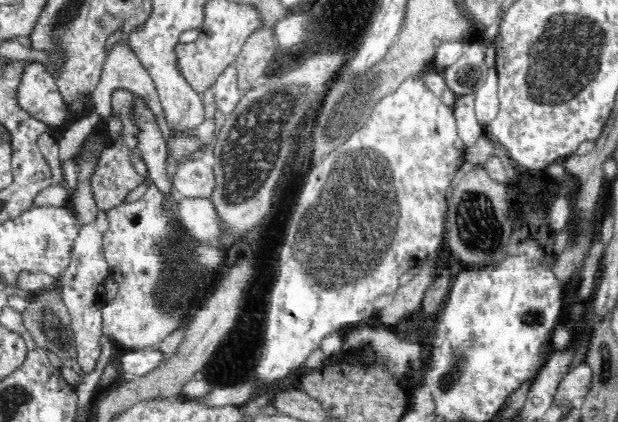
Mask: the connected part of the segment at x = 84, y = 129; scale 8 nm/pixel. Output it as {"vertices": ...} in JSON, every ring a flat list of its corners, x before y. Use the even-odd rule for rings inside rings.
{"vertices":[[94,107,89,108,89,112,76,121,73,121,62,132,59,143,59,161,62,168,64,161,73,158,80,150,80,145,97,126,102,123,105,116,109,114,109,107,106,110,96,112]]}

